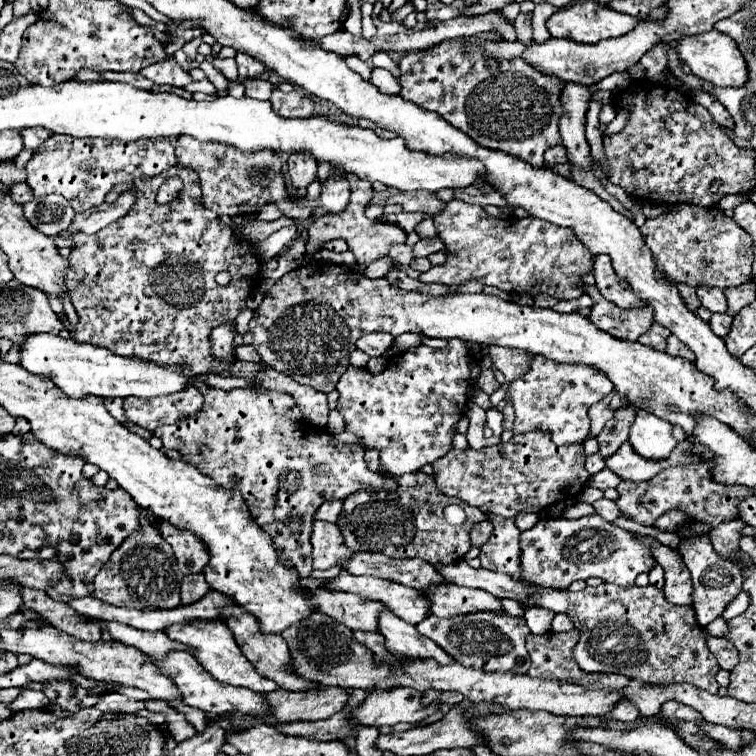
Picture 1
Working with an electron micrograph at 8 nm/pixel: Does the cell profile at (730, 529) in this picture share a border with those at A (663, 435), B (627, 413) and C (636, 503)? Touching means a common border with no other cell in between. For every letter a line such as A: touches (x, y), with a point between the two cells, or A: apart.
A: apart
B: apart
C: touches (724, 521)

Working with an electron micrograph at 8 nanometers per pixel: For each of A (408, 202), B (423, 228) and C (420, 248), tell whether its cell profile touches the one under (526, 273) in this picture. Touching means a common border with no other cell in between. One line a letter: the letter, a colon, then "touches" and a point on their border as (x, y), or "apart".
A: touches (440, 212)
B: touches (434, 225)
C: touches (445, 243)

